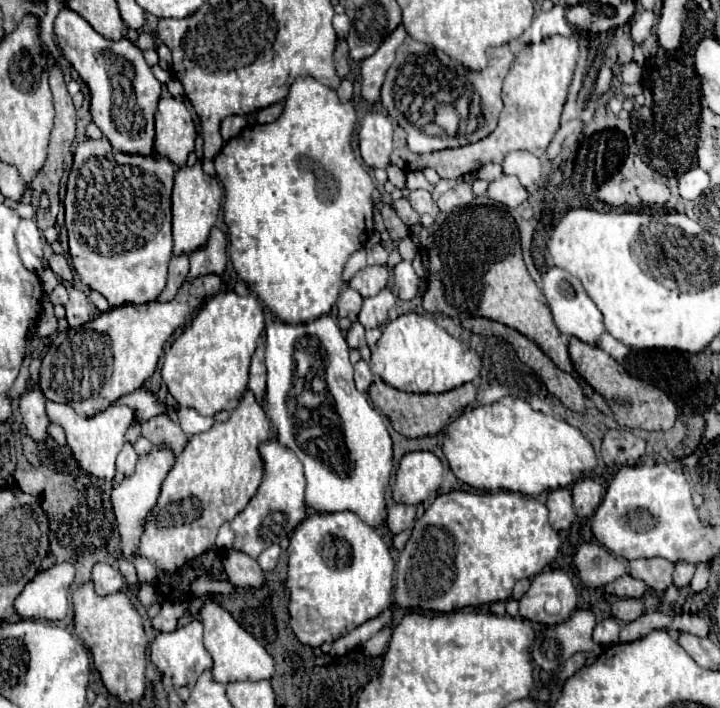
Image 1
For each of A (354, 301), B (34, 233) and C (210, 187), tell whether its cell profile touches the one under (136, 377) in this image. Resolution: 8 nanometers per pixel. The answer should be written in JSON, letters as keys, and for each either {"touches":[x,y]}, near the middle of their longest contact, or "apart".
{"A":"apart","B":"apart","C":{"touches":[180,253]}}

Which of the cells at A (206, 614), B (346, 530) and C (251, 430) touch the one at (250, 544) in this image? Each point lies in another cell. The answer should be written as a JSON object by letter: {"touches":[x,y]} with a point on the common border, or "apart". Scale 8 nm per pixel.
{"A":"apart","B":{"touches":[298,525]},"C":{"touches":[262,474]}}

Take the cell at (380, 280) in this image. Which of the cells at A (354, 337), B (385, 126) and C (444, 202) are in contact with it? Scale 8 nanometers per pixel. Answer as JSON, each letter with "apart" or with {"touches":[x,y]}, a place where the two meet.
{"A":"apart","B":"apart","C":"apart"}

